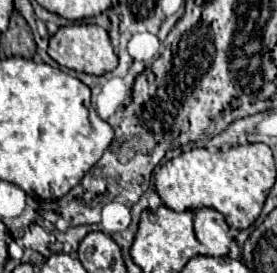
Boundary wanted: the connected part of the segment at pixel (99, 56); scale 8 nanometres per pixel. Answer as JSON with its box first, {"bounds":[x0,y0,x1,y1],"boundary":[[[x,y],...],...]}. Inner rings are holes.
{"bounds":[48,24,118,76],"boundary":[[[72,24],[60,28],[52,38],[50,38],[50,48],[48,54],[52,60],[56,60],[60,66],[66,66],[76,72],[86,72],[94,76],[102,76],[118,66],[118,56],[114,54],[114,48],[110,44],[110,36],[104,28],[94,26],[94,24]]]}

